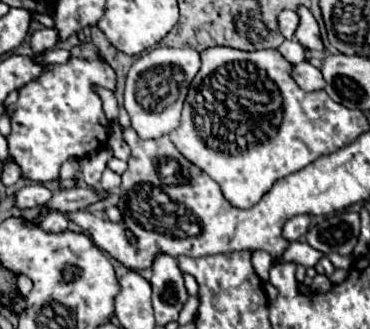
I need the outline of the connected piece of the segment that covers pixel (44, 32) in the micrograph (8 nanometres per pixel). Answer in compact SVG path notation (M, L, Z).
M39 29L31 35L31 49L33 53L45 53L57 45L57 33L55 29Z

